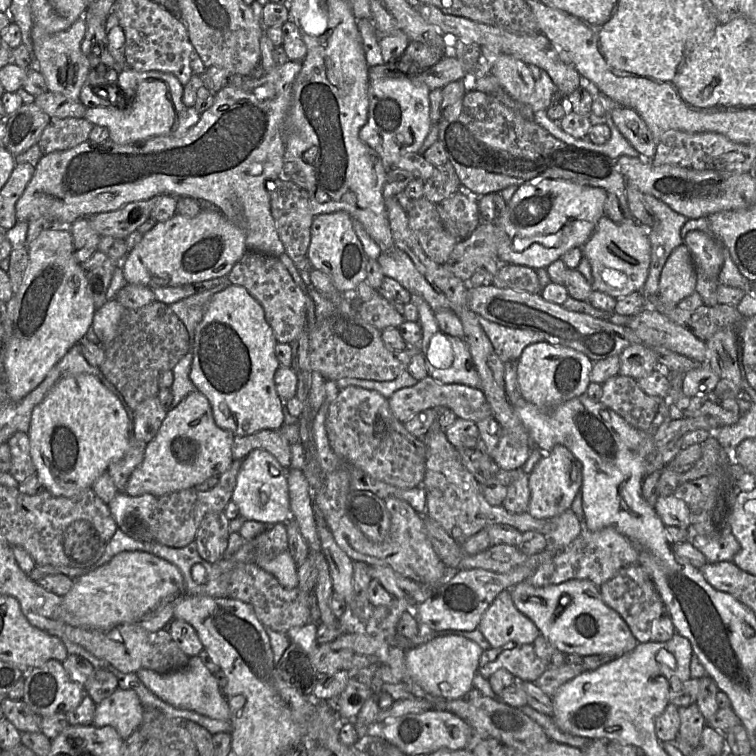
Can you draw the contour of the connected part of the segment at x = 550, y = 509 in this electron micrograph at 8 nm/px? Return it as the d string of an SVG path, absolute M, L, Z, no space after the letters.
M557 445L551 452L543 452L543 457L529 473L530 502L528 512L535 518L553 518L570 509L581 490L583 466L576 456L565 446Z

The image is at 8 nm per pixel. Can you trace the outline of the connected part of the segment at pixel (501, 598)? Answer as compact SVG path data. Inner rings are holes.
M510 590L500 592L483 614L478 630L491 648L533 644L540 635L535 623L515 606Z

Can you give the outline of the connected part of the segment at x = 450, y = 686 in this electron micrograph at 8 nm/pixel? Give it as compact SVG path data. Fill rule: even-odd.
M444 635L406 651L405 661L413 680L426 692L446 699L460 699L474 688L473 678L479 670L483 651L477 643L465 637Z

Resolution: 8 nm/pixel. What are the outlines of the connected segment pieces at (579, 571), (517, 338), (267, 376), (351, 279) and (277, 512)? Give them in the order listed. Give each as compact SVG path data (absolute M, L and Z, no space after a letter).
M583 527L581 534L575 540L558 553L550 564L540 565L527 581L536 587L542 587L560 584L570 579L584 579L600 587L620 568L637 565L638 558L637 549L615 528L606 527L598 531L589 531Z
M477 315L477 318L495 352L504 363L518 360L526 346L544 341L544 336L532 330L503 326L481 315Z
M229 283L208 301L203 317L194 329L190 379L204 394L212 408L216 424L235 436L248 436L261 430L279 430L284 425L283 401L274 382L280 363L276 357L278 341L265 319L261 304L243 286Z
M344 211L316 215L311 225L311 240L308 248L308 259L313 268L327 274L335 288L344 295L355 293L360 283L367 279L367 256L354 227L352 217Z
M255 449L242 460L232 499L237 504L240 515L246 520L262 522L267 526L293 520L288 488L288 469L282 467L267 450Z

